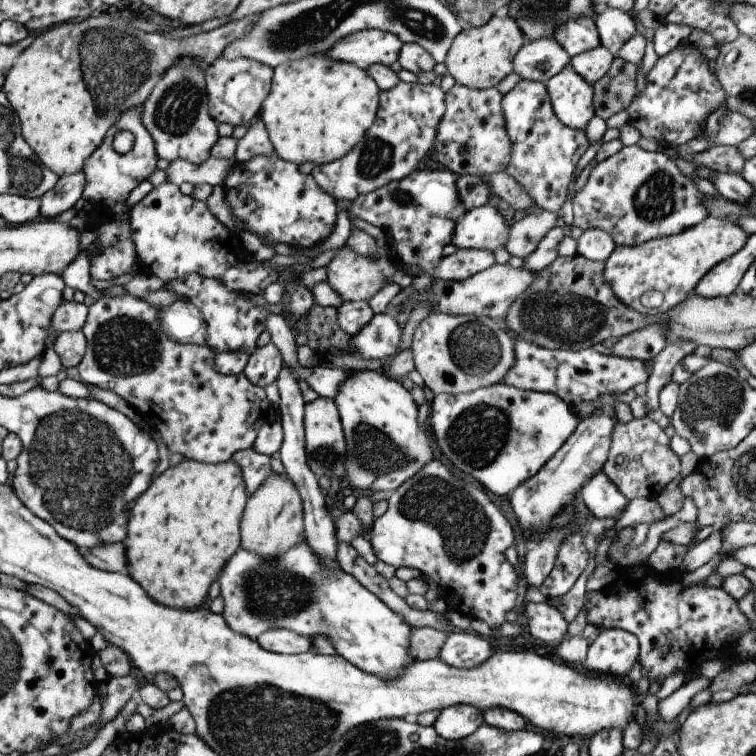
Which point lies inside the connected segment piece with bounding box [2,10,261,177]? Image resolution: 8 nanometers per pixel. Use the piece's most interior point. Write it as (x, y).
(64, 103)

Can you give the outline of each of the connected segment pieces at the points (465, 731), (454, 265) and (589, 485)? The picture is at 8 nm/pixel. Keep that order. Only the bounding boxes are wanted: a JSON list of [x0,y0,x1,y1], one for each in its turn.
[[432,704,483,741],[430,249,493,281],[579,471,628,519]]

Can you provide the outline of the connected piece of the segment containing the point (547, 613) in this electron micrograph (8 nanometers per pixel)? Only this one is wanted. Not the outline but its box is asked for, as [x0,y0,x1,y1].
[524,602,568,642]

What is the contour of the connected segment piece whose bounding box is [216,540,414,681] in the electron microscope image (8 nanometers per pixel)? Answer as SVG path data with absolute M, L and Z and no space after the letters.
M304 540L272 559L262 559L239 547L220 570L216 581L224 604L221 616L233 632L251 640L274 628L284 628L308 638L321 633L329 637L337 655L359 670L384 681L396 679L414 661L408 653L412 628L404 622L403 617L387 608L351 575L323 567Z

